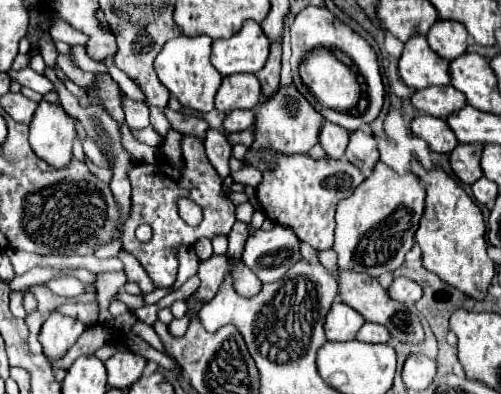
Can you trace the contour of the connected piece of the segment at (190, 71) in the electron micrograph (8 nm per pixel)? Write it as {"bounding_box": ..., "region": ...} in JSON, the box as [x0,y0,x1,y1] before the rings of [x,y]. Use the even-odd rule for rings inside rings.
{"bounding_box":[154,34,222,112],"region":[[[180,34],[178,38],[166,42],[154,62],[156,74],[170,94],[174,94],[182,106],[194,108],[198,112],[210,112],[214,108],[214,96],[222,82],[222,74],[218,74],[210,62],[210,44],[212,38],[206,38],[206,34],[200,34],[198,38],[186,38]]]}

